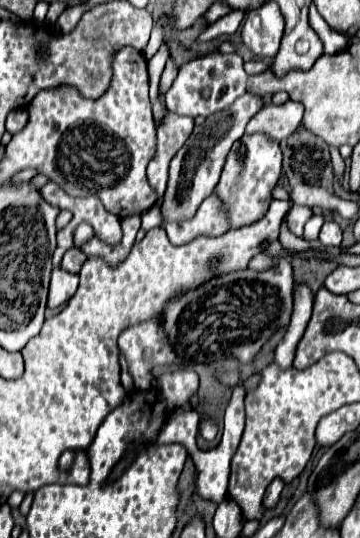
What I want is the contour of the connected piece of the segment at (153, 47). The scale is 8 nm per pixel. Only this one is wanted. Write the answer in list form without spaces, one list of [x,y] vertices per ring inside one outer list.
[[[163,17],[161,19],[161,23],[157,23],[155,27],[153,27],[153,33],[151,33],[151,39],[149,39],[149,43],[147,43],[147,47],[143,49],[143,55],[147,57],[147,61],[159,51],[159,47],[161,47],[161,43],[163,43],[163,31],[165,31],[165,25],[167,25],[167,17]]]

